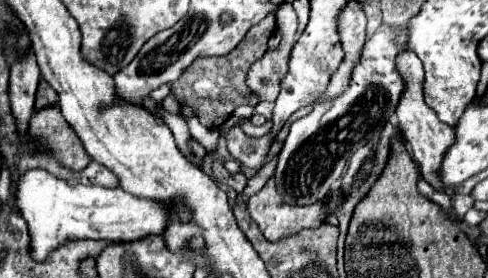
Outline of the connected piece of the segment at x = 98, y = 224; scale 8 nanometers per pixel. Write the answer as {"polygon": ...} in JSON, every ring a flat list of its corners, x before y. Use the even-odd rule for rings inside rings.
{"polygon":[[28,170,16,182,16,206,26,218,30,246,28,254,34,262,46,262,48,256,68,240,136,240,150,234,162,234,168,224,178,218,190,222,192,212,182,198,172,202,158,202,150,198,138,198,118,188,104,186,70,186,56,178,48,170]]}

